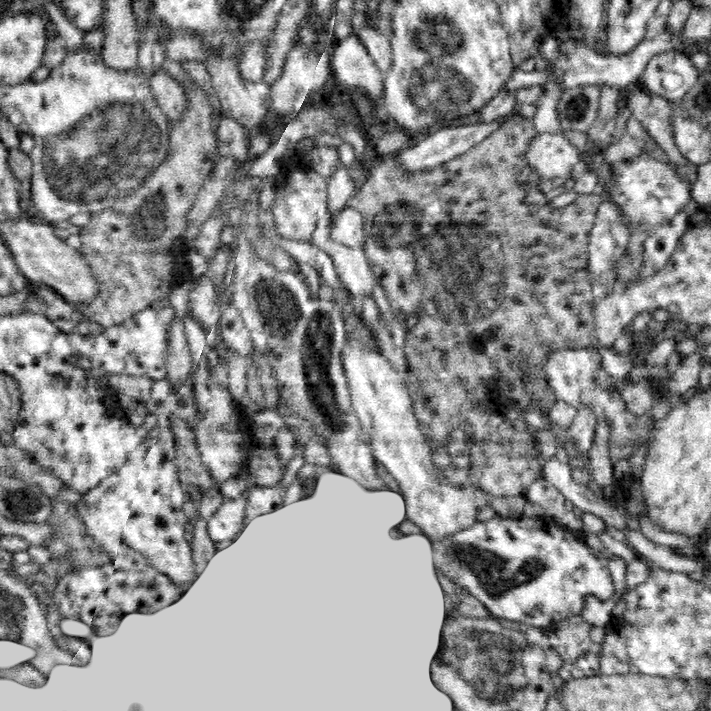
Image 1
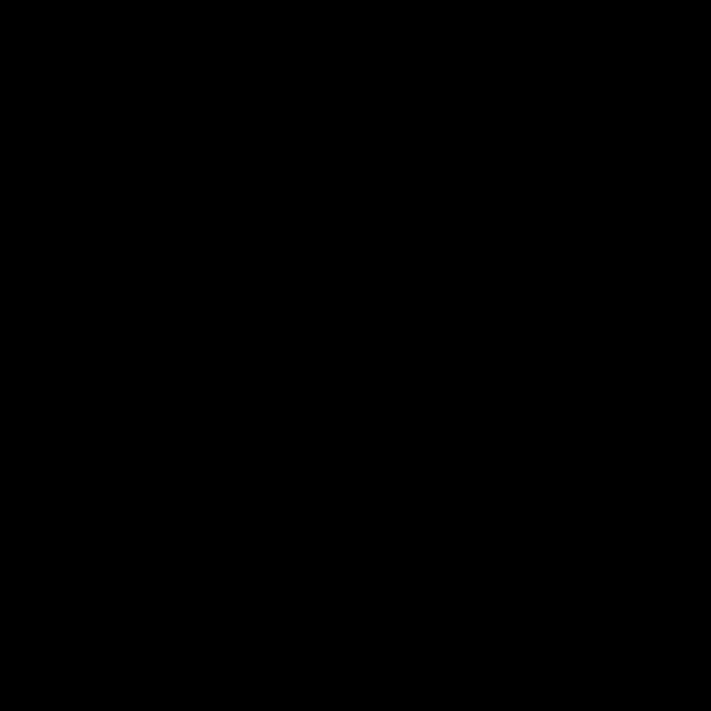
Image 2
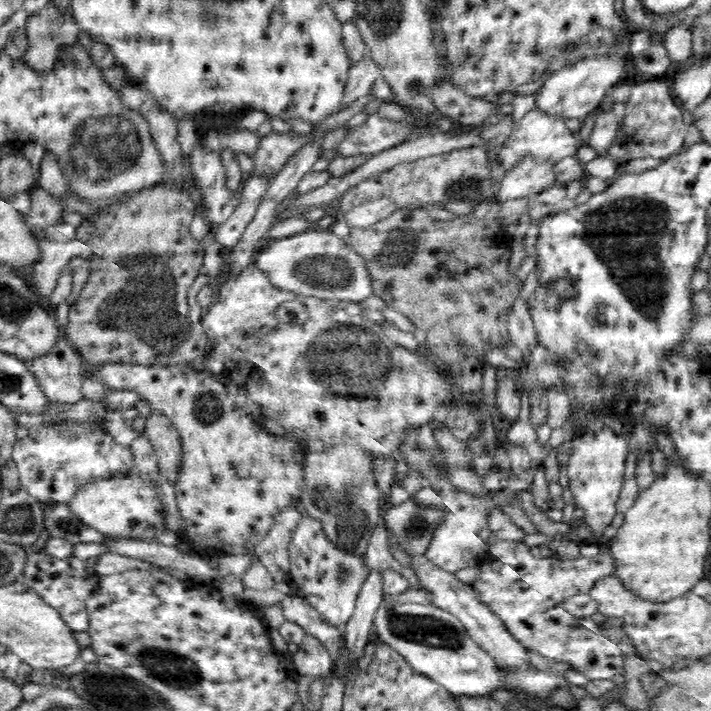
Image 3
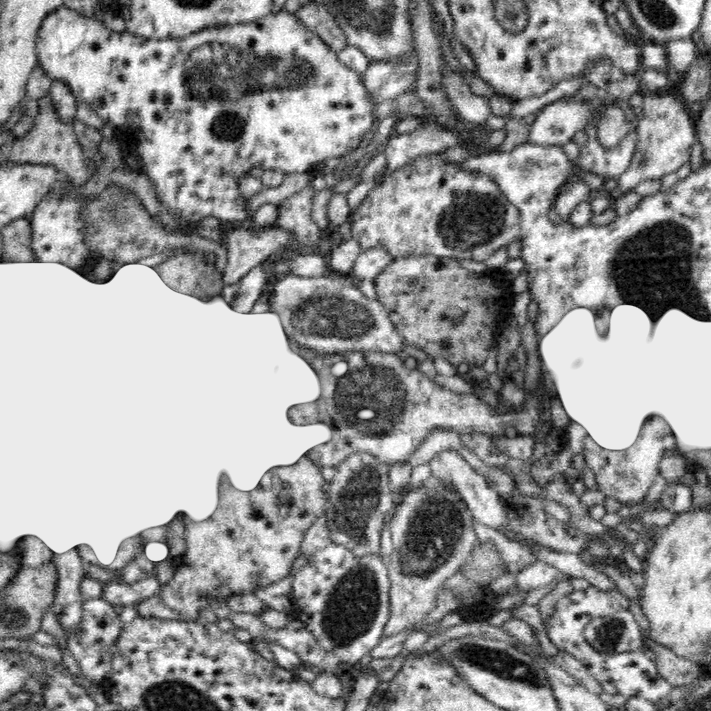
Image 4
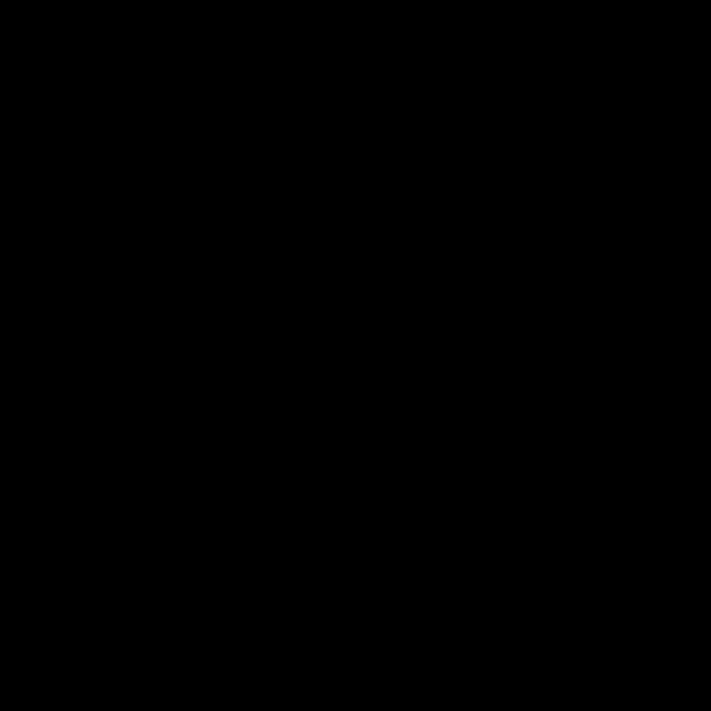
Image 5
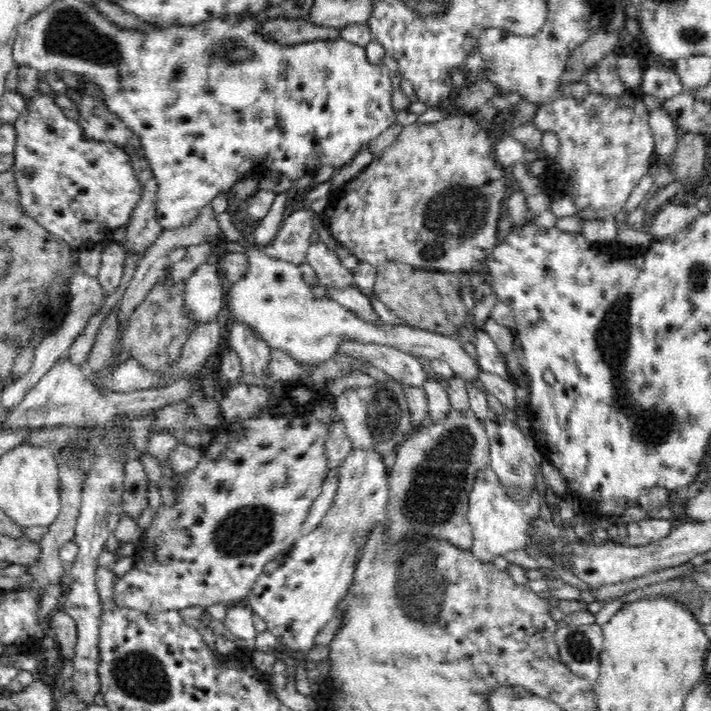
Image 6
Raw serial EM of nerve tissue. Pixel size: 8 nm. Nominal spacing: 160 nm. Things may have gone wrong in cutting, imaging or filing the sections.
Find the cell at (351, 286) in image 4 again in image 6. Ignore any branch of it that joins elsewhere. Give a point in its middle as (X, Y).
(274, 301)

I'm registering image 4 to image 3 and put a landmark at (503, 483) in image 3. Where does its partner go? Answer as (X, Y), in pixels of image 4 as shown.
(525, 491)

